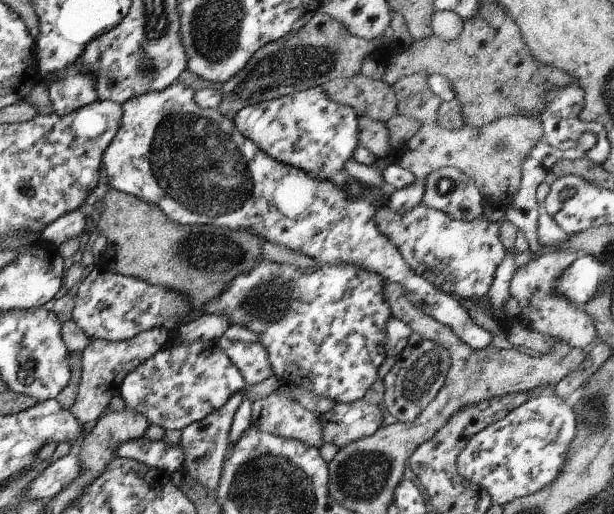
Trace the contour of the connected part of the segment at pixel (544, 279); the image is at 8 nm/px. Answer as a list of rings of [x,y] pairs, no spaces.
[[[556,249],[544,251],[532,259],[522,258],[517,271],[511,281],[511,295],[519,303],[521,314],[520,321],[533,330],[552,336],[564,342],[570,348],[584,349],[596,339],[594,319],[583,311],[577,304],[571,304],[563,297],[555,295],[554,284],[557,277],[565,272],[566,268],[576,260],[579,255],[574,252]]]

